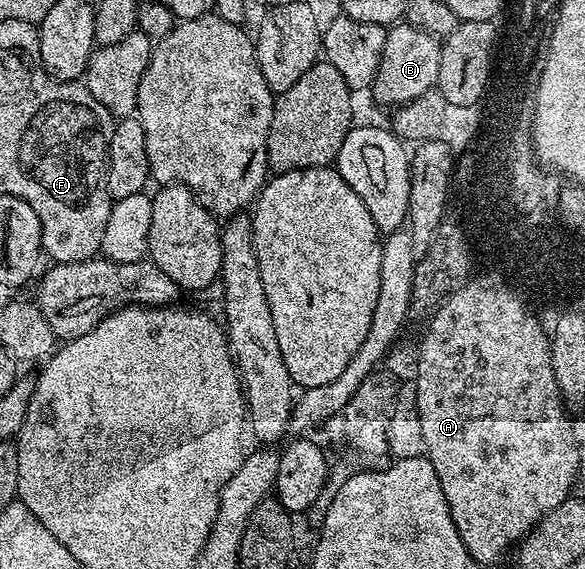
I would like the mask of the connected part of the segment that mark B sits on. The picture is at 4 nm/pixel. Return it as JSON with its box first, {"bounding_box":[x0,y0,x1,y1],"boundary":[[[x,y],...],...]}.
{"bounding_box":[372,20,442,108],"boundary":[[[403,20],[387,29],[384,40],[384,56],[380,56],[380,68],[376,68],[372,95],[382,106],[397,108],[405,102],[424,96],[424,92],[435,89],[440,72],[442,42],[433,34]]]}

